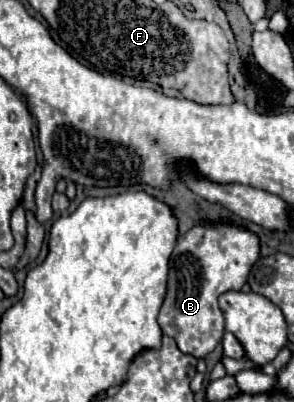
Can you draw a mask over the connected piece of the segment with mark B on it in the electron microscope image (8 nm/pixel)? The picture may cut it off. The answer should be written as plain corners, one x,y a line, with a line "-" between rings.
205,224
179,236
171,256
167,296
159,312
159,326
165,336
171,336
177,342
183,354
203,358
215,350
225,332
217,296
229,290
241,290
257,258
259,238
247,228

